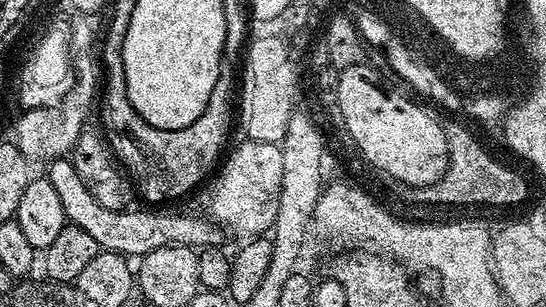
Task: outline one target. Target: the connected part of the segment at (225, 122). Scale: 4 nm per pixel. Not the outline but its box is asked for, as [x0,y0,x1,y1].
[98,72,238,201]

